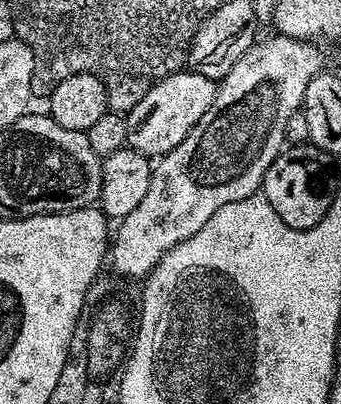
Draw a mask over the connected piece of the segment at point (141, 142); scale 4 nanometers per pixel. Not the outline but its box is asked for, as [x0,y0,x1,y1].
[125,71,216,159]

